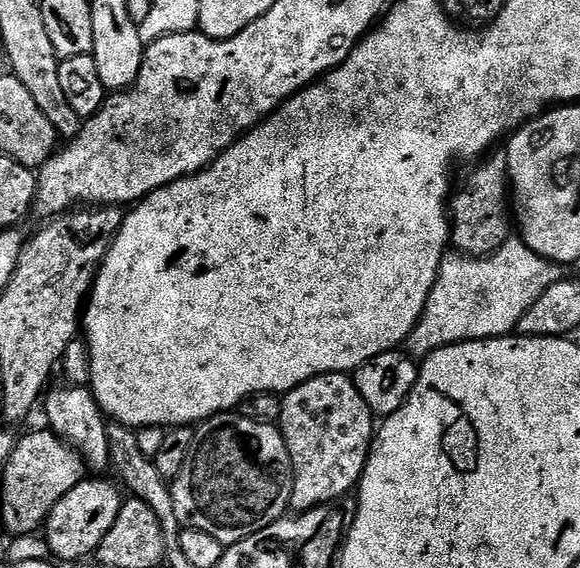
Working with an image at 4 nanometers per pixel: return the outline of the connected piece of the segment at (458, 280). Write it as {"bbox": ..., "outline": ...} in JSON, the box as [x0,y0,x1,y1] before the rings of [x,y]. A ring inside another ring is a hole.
{"bbox":[405,238,560,358],"outline":[[[508,238],[489,256],[448,254],[439,267],[429,302],[405,341],[406,351],[422,358],[447,344],[512,335],[529,306],[560,278],[560,265],[537,254],[521,238]]]}

